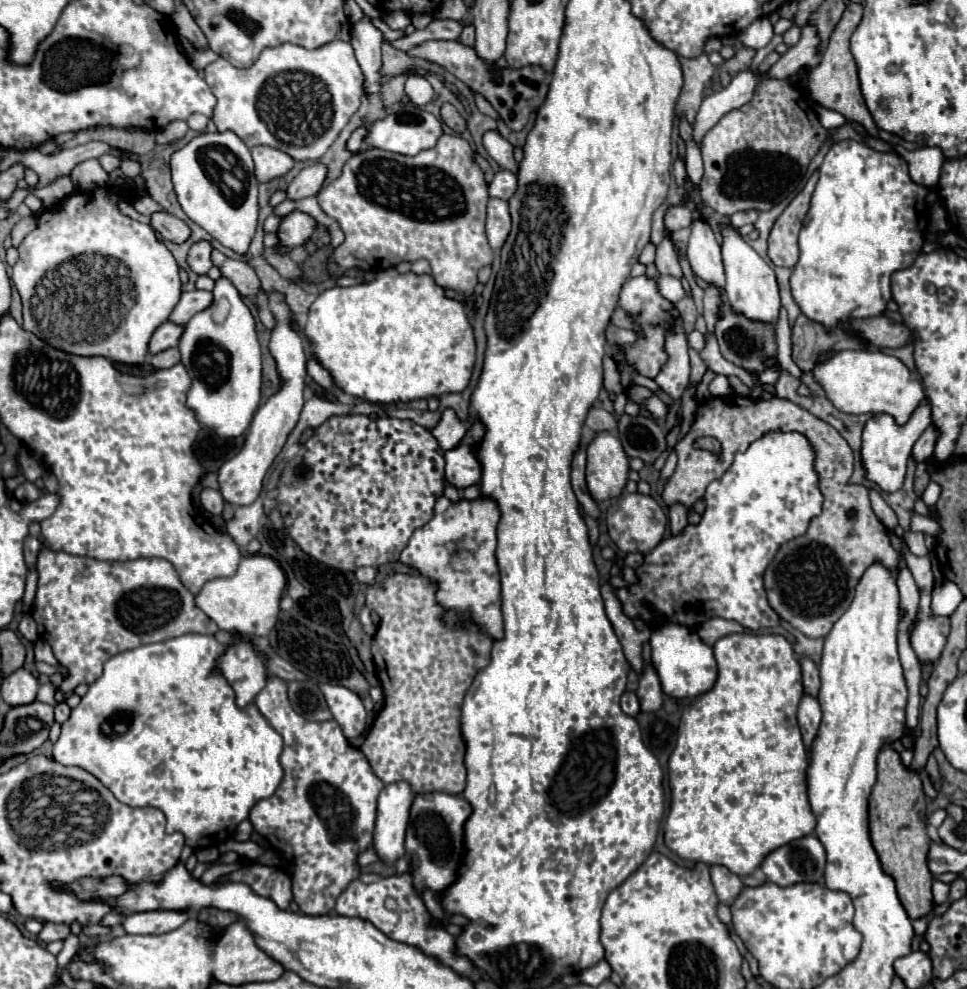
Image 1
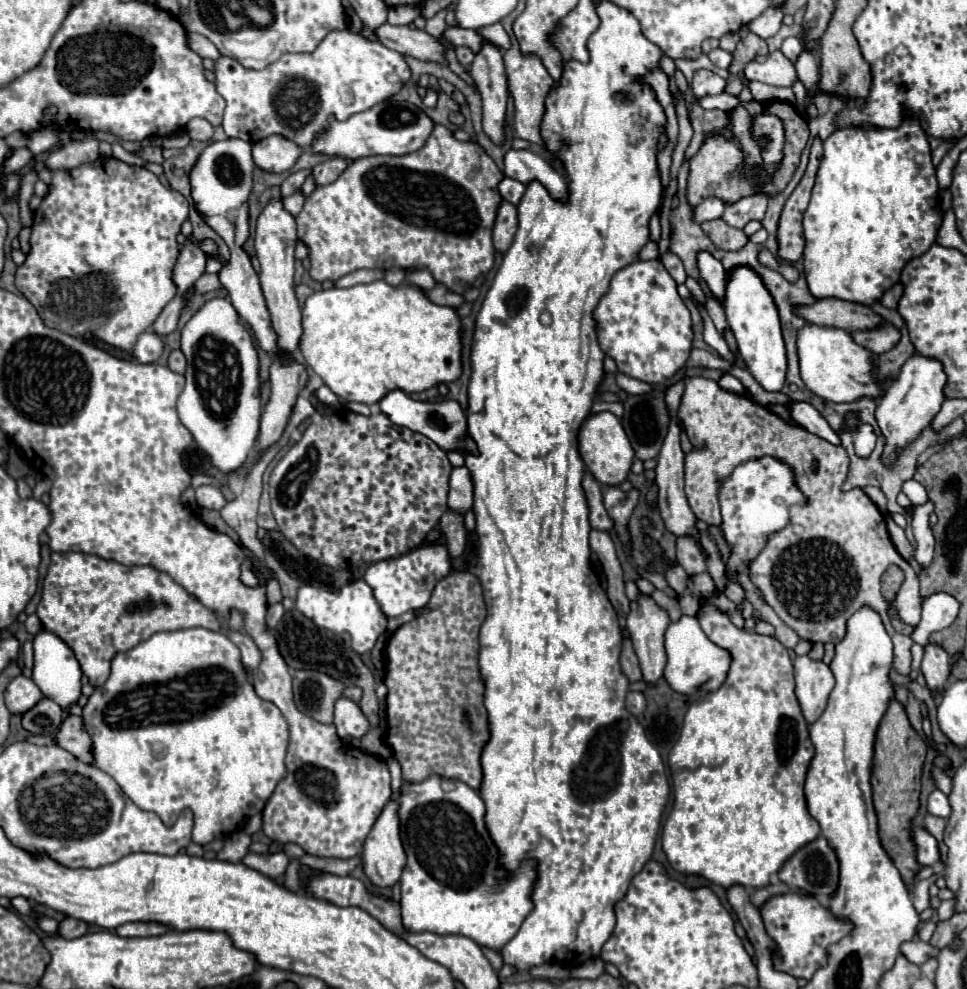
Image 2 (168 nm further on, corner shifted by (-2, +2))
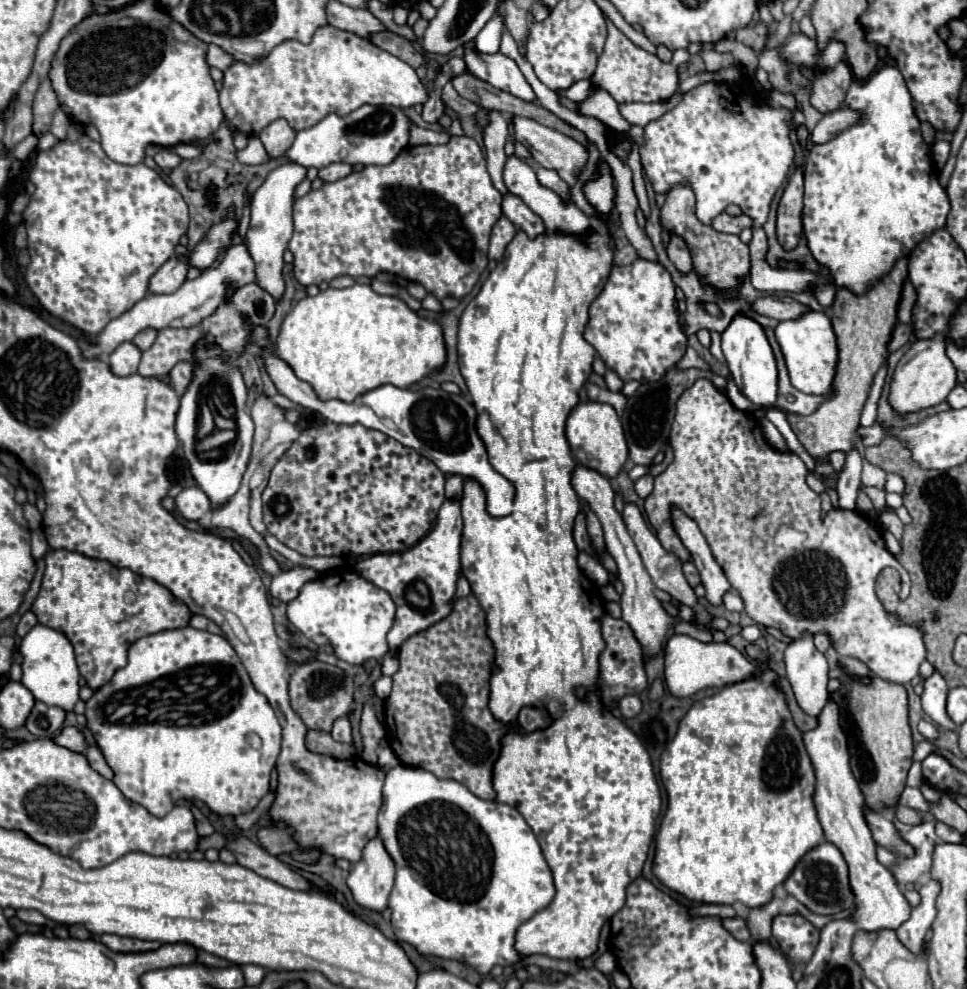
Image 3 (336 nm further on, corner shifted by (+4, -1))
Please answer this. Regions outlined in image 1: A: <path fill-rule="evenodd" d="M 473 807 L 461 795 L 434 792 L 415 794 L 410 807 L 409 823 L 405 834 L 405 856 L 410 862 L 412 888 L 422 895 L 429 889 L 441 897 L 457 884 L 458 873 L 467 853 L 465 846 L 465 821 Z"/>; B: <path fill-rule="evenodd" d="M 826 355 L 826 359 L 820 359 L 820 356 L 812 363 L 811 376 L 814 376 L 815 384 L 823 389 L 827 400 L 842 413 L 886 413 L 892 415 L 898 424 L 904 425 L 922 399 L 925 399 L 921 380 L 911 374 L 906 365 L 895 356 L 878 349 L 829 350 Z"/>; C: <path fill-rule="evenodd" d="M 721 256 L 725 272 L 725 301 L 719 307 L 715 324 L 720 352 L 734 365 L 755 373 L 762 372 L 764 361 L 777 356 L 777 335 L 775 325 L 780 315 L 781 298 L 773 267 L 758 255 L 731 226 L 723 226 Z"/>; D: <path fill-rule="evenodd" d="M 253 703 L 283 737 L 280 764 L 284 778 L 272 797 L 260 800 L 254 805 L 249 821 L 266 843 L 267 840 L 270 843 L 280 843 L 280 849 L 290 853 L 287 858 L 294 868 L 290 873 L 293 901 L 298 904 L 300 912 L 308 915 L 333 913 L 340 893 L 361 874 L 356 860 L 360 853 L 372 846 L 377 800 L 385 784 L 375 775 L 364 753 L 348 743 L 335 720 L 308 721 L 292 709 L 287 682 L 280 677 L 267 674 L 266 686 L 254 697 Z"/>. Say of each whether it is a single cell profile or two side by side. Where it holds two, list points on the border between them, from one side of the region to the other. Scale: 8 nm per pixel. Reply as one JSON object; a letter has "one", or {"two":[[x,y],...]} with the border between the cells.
{"A":"one","B":"one","C":{"two":[[725,300],[735,312],[747,319],[765,322],[774,326]]},"D":"one"}

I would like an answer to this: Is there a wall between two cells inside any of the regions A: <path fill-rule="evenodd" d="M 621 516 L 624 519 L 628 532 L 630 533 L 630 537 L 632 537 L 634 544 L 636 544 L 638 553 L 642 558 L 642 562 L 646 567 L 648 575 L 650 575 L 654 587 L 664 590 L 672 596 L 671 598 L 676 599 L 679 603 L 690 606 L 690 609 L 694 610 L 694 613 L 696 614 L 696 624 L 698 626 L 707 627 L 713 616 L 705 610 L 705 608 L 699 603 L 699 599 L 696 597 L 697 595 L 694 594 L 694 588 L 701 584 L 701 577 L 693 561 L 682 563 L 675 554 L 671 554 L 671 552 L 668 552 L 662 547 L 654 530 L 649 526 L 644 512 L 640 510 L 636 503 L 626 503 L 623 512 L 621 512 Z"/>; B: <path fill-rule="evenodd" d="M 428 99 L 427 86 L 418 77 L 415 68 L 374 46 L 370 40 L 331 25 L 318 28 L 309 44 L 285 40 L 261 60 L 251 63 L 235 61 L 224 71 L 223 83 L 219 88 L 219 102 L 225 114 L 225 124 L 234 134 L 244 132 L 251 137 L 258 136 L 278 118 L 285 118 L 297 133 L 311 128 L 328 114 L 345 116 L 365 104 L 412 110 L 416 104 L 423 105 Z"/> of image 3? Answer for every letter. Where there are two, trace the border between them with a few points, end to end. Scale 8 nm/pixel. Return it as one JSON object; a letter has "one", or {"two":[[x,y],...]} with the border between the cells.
{"A":{"two":[[683,563],[683,576],[693,589]]},"B":"one"}

